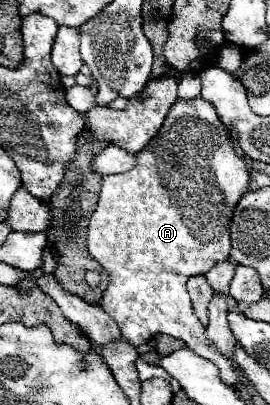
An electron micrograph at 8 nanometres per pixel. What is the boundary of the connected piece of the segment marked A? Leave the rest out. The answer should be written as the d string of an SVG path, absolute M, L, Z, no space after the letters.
M190 99L190 101L176 101L172 105L172 109L168 111L166 115L166 121L164 125L160 127L158 135L136 155L136 165L126 171L126 173L116 173L116 175L104 175L104 183L102 183L102 189L100 189L100 199L98 199L98 207L90 219L90 225L88 225L88 251L94 255L94 259L104 267L104 271L110 275L110 281L108 281L108 287L100 299L100 307L118 323L120 331L122 331L122 337L132 345L132 347L140 347L144 345L148 339L160 335L160 333L166 333L170 337L176 337L176 339L182 339L196 355L216 363L220 367L220 379L224 383L228 383L230 387L238 389L238 377L232 369L232 363L228 363L228 359L224 359L212 345L210 341L206 339L204 335L204 327L202 323L196 319L194 315L194 309L192 309L192 303L190 303L190 295L186 293L186 281L192 277L192 275L202 275L206 273L210 267L214 267L218 261L226 261L228 255L230 255L230 219L232 219L232 213L234 213L234 207L236 203L240 201L240 197L248 191L248 181L250 181L250 175L246 171L246 165L242 161L242 157L236 155L234 147L232 147L232 141L228 139L228 133L224 129L224 125L220 123L216 111L212 109L210 103L206 103L204 99Z

